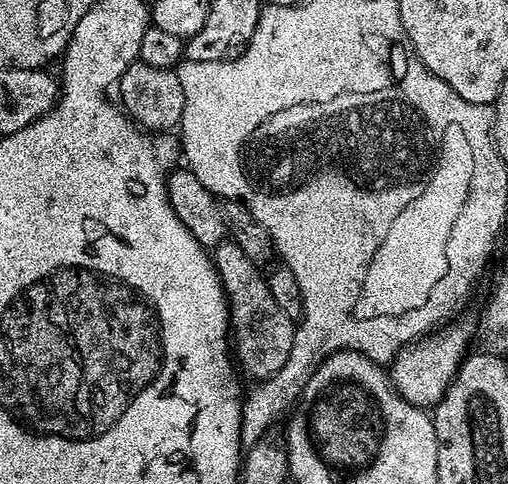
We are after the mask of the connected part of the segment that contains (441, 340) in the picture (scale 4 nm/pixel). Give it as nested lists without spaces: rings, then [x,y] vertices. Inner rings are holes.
[[[455,323],[448,325],[453,327],[445,326],[443,329],[433,330],[415,343],[409,343],[397,353],[390,364],[390,374],[396,392],[415,407],[435,408],[451,385],[462,360],[469,354],[468,342],[472,339],[472,331],[464,323]]]

